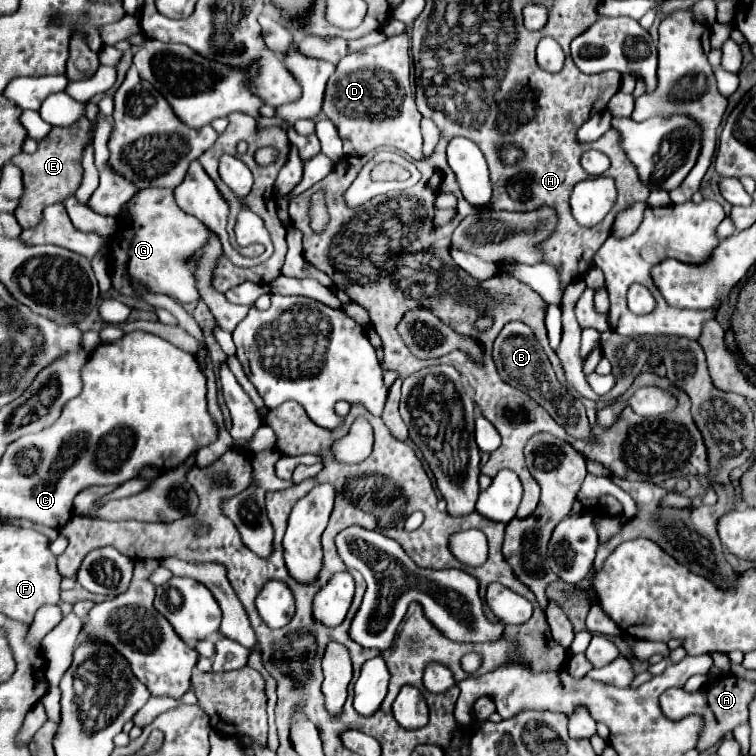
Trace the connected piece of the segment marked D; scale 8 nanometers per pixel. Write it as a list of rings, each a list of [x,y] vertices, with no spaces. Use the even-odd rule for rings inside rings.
[[[395,35],[387,37],[383,43],[369,47],[359,53],[351,53],[337,65],[331,75],[325,91],[323,113],[335,123],[339,129],[339,137],[343,139],[345,155],[365,155],[377,147],[395,147],[405,151],[413,159],[423,159],[423,135],[421,135],[421,113],[415,107],[415,97],[409,85],[411,77],[411,59],[409,59],[409,37]]]

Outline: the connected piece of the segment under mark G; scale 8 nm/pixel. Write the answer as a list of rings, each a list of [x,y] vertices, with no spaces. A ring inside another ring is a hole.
[[[147,187],[137,191],[121,215],[127,215],[127,223],[119,223],[121,229],[113,233],[109,239],[109,277],[113,287],[127,297],[141,299],[141,291],[163,293],[181,303],[199,301],[199,289],[195,279],[195,257],[201,255],[205,243],[213,235],[209,227],[205,227],[193,215],[187,215],[175,205],[173,189]]]

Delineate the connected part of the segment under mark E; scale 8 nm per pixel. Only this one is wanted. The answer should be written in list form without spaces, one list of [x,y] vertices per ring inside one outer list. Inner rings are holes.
[[[83,117],[79,123],[71,127],[53,127],[49,135],[39,141],[37,153],[33,155],[19,153],[11,159],[23,171],[25,199],[21,199],[21,203],[15,209],[17,221],[21,223],[23,229],[39,225],[39,221],[43,219],[43,209],[47,205],[63,203],[67,197],[71,197],[79,189],[81,177],[83,177],[81,161],[83,161],[85,145],[93,137],[93,131],[95,131],[95,125],[87,117]]]

